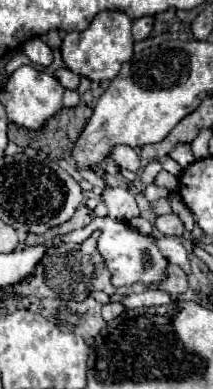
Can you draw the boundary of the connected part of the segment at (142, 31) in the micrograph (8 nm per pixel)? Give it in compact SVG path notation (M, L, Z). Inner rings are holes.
M143 16L143 18L133 20L133 38L135 38L135 42L139 42L139 40L149 36L149 32L153 28L153 22L155 22L153 16Z

